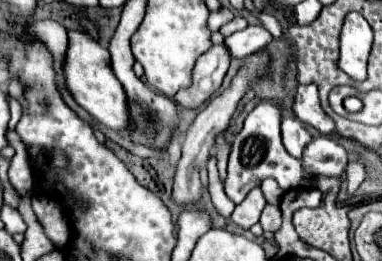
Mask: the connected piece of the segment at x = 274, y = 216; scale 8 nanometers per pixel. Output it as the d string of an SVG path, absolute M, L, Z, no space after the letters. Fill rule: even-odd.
M266 205L262 211L262 217L260 217L260 225L264 231L272 231L272 233L278 231L282 225L280 207L278 205Z

